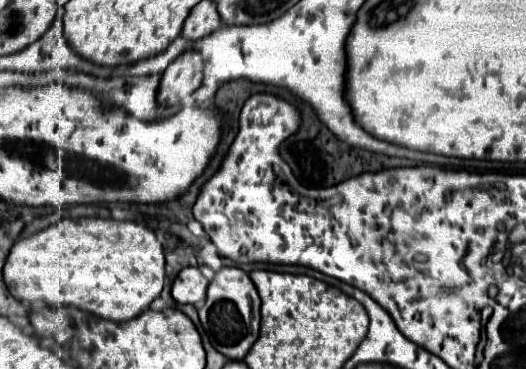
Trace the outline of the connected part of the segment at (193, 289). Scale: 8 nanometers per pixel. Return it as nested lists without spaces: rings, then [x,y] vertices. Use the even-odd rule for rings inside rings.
[[[185,267],[179,271],[177,279],[173,281],[171,295],[177,303],[189,303],[189,305],[203,305],[205,293],[207,293],[207,277],[199,271],[199,267]]]

